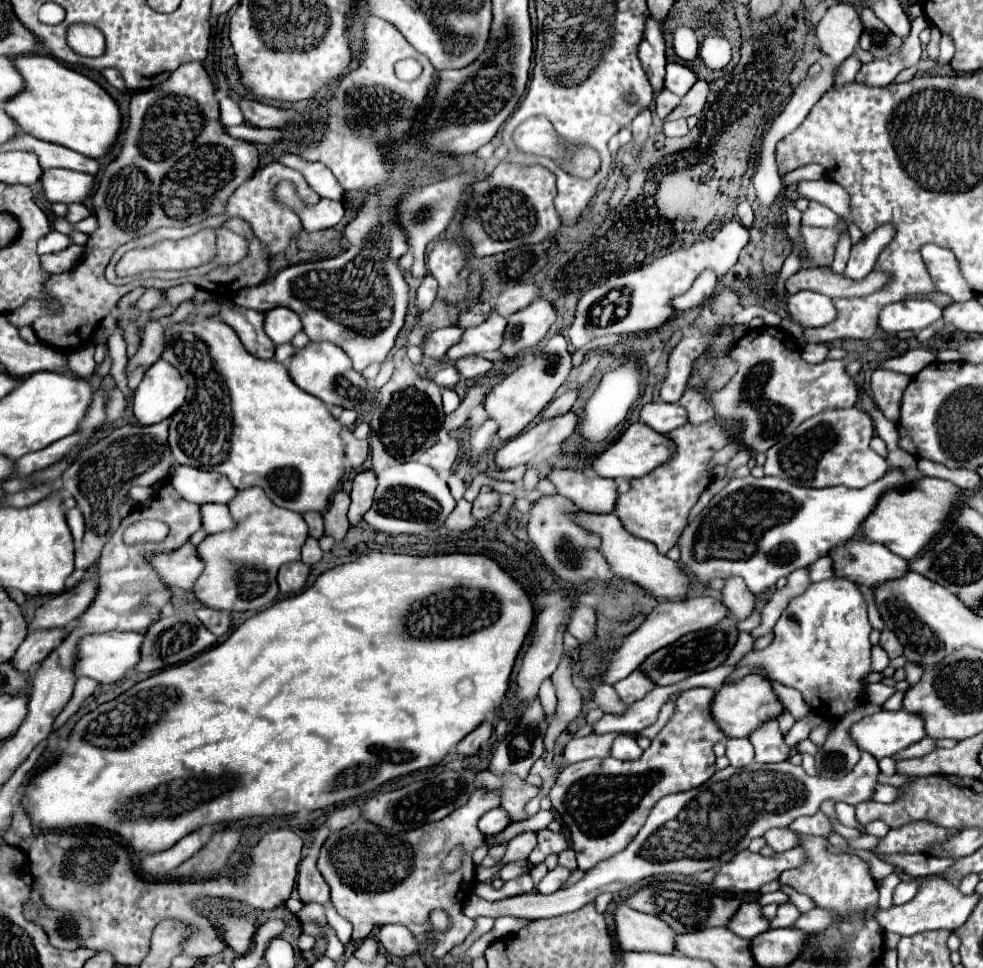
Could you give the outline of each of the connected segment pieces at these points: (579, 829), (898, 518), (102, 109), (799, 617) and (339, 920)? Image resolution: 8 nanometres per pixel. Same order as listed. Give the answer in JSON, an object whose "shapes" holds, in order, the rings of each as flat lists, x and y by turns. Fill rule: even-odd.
{"shapes":[[[703,687,679,693,673,717,657,733,639,761,617,761,613,757,589,759,567,765,559,773,549,797,571,831,573,851,577,853,581,871,623,851,661,797,689,791,713,777,717,771,713,745,725,737,709,713,713,695,715,689]],[[931,477,915,479,909,491,889,491,889,495,885,495,881,503,877,503,877,507,873,509,873,515,865,517,865,523,861,523,859,535,889,547,889,551,893,551,895,555,901,555,907,561,915,559,917,553,939,531,941,523,945,521,945,515,951,511,951,507,955,507,961,495,963,491,949,481,931,479]],[[19,55,13,65,25,79,25,91,19,91,1,107,23,133,69,147,93,159,103,157,111,149,121,127,121,111,105,89,89,77,63,67,49,55]],[[833,577,811,583,807,591,793,597,775,623,775,639,763,651,753,651,739,661,737,671,729,679,739,679,751,673,751,667,763,667,769,679,803,693,805,703,817,711,817,691,821,701,821,715,827,719,843,719,847,713,865,705,865,677,871,669,871,623,867,619,867,605,857,585]],[[325,905,325,915,327,915,327,921,329,921,331,929,337,933,339,941,341,941,343,945,347,945,347,943,351,941,351,925,335,911,333,905]]]}

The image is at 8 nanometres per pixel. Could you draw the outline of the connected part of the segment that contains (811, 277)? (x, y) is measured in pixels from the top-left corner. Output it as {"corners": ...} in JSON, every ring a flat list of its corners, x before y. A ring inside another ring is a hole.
{"corners":[[809,267,809,269,799,269,795,275,791,275,785,281,785,289,787,293,815,291,831,299,837,297,855,299,881,291,881,287,885,287,889,281,891,281,889,273,875,271,875,269,865,279,853,281,843,273,835,273,831,267]]}

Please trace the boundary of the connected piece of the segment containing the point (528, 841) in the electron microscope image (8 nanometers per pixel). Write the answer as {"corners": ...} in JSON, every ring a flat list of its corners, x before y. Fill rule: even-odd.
{"corners":[[533,831,519,833,517,837,513,837,507,843,507,853,505,853,503,861,505,863,509,863,509,861,523,861,523,859,529,857,529,853,535,849,535,845,537,845,537,839,535,839]]}

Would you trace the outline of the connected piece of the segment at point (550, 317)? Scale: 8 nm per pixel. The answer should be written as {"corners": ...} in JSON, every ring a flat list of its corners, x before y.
{"corners":[[543,297,513,313,505,329,503,347,499,351,507,357,517,357,521,349,539,345,547,335,549,327,555,323,555,317,555,307]]}

